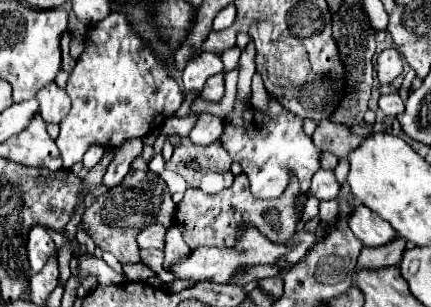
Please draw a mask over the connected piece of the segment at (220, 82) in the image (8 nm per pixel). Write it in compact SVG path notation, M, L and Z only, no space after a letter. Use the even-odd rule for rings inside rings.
M212 75L212 77L206 81L200 97L216 103L216 101L222 99L222 95L224 95L224 75Z

